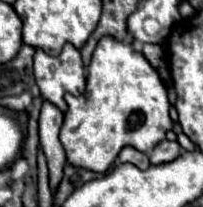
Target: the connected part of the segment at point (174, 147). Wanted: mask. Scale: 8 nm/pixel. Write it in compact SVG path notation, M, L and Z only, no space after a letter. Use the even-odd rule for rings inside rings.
M163 140L153 148L153 152L149 154L149 160L151 160L151 164L167 164L171 160L177 160L179 156L181 156L179 142Z

